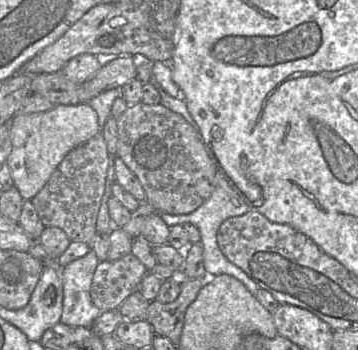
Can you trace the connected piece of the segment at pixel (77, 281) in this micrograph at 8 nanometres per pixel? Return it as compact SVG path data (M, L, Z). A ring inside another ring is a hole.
M90 248L85 256L70 262L60 269L63 284L63 307L60 322L68 326L92 328L93 322L103 313L93 304L90 296L94 272L99 262L94 250Z

